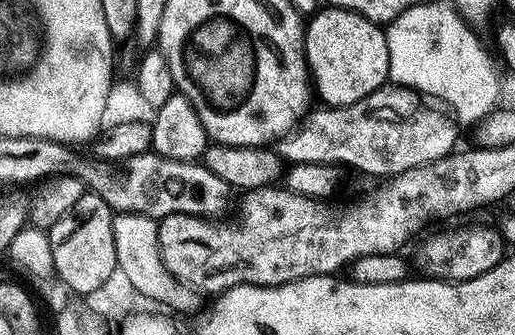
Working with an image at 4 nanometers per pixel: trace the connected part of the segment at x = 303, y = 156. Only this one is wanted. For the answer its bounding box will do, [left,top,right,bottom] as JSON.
[276,82,448,178]

